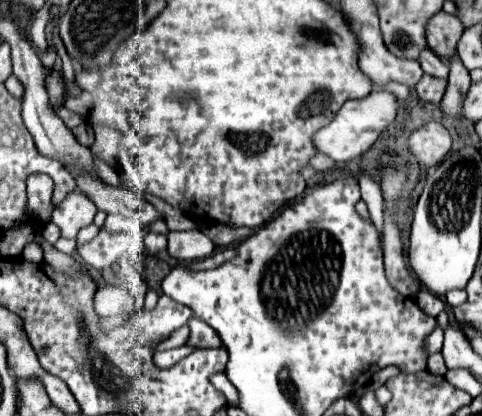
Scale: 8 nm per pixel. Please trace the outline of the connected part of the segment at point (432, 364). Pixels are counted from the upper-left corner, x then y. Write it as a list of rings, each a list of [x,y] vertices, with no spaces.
[[[441,352],[432,354],[427,361],[427,369],[434,374],[440,374],[444,376],[447,371],[443,356]]]

